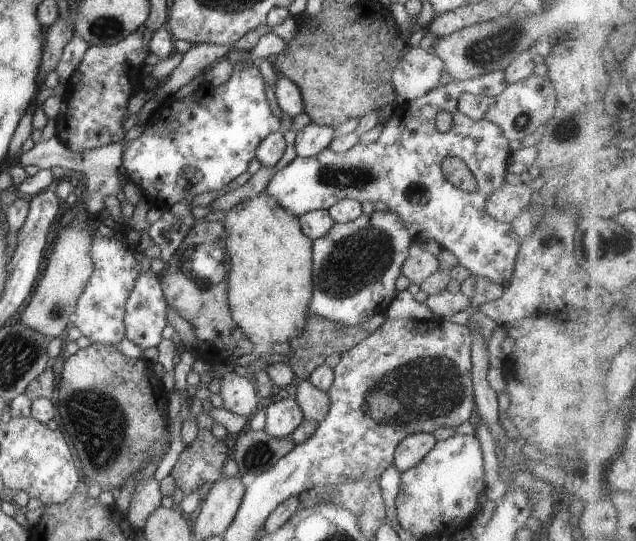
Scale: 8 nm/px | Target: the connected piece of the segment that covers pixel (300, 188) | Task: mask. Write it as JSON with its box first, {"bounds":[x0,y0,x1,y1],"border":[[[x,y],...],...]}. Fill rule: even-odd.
{"bounds":[264,70,520,285],"border":[[[503,70],[481,74],[481,76],[469,80],[450,81],[445,85],[434,87],[427,94],[411,102],[403,103],[397,109],[392,110],[391,116],[383,125],[379,138],[371,144],[358,142],[347,152],[342,153],[325,148],[325,150],[307,158],[297,155],[284,168],[273,174],[264,188],[265,194],[270,196],[279,208],[287,210],[294,217],[312,210],[327,210],[341,199],[357,200],[359,204],[367,202],[367,200],[372,203],[383,202],[386,210],[395,212],[401,218],[412,241],[420,244],[425,240],[434,240],[443,249],[449,250],[455,256],[457,264],[467,268],[471,275],[487,278],[495,284],[505,285],[513,274],[515,255],[520,244],[517,234],[511,230],[508,223],[493,220],[483,210],[483,202],[495,188],[505,184],[504,176],[507,172],[506,166],[510,155],[507,146],[508,140],[493,122],[473,120],[463,116],[457,110],[457,101],[462,95],[494,97],[499,96],[505,88],[507,88],[507,82],[503,80]],[[441,112],[451,116],[449,130],[443,133],[438,132],[435,128],[436,115]],[[447,157],[459,158],[465,164],[476,183],[476,186],[473,186],[473,191],[459,189],[443,178],[441,169],[445,164],[442,161]]]}

